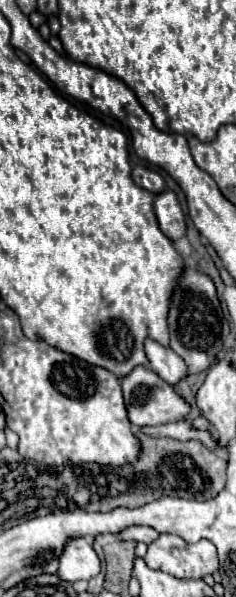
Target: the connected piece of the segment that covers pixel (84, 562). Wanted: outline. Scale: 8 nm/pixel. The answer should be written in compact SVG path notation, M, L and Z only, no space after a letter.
M88 537L70 539L62 551L62 559L58 565L58 577L62 581L80 581L92 579L100 573L100 559L92 549Z

